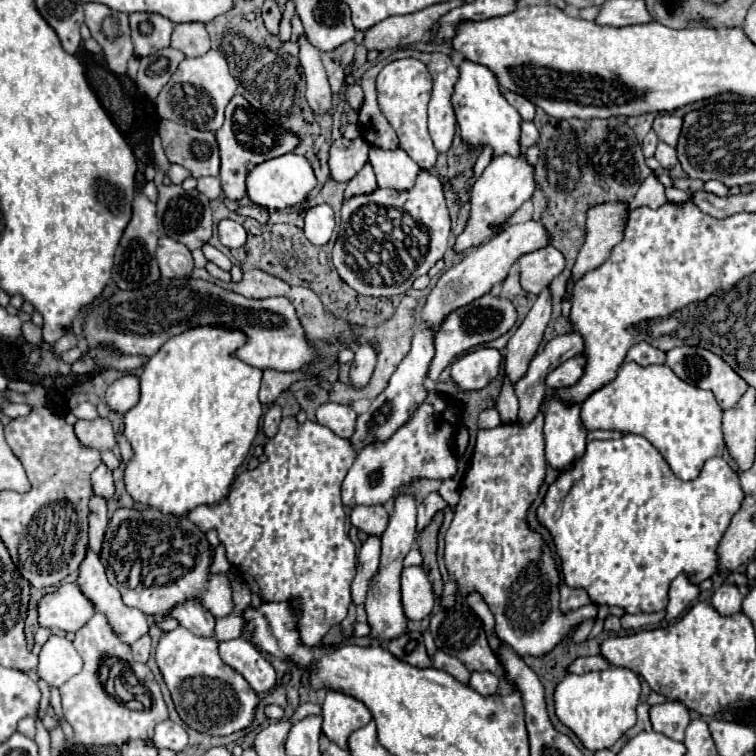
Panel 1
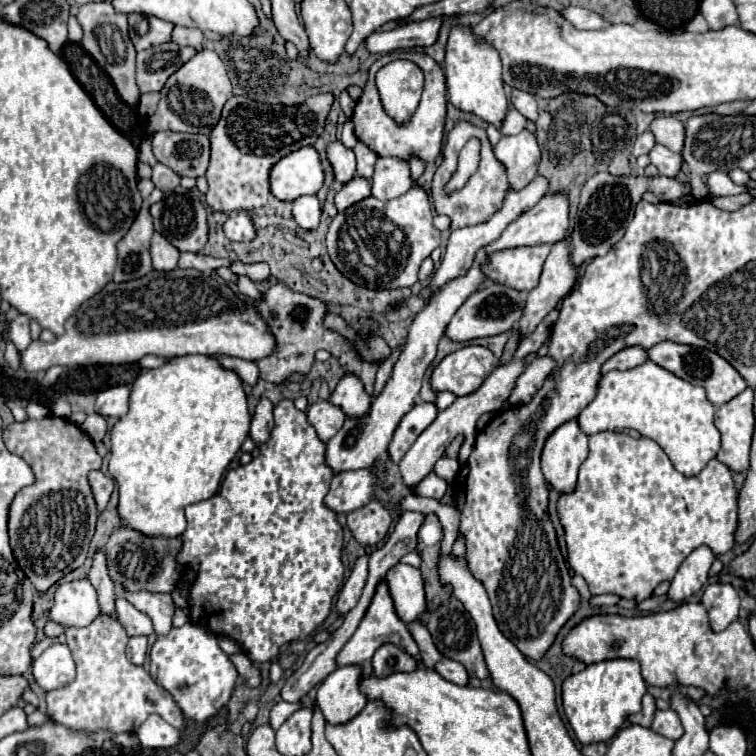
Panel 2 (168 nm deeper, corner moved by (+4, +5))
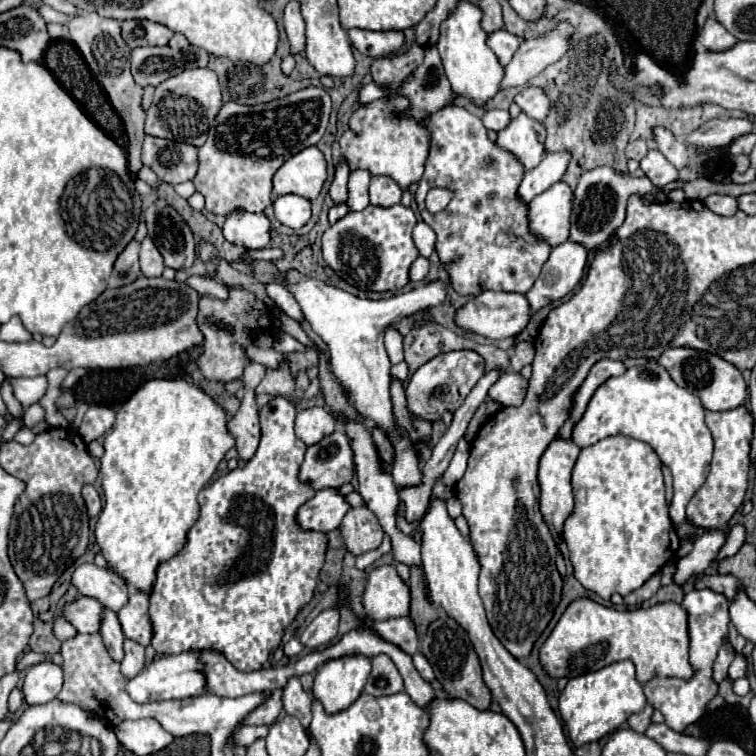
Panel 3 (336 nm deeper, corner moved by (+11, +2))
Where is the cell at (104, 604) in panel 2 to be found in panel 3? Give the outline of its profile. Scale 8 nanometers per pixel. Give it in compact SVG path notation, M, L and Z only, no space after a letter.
M103 607L101 611L101 629L99 629L107 649L109 649L109 655L115 659L115 661L121 661L123 659L123 631L121 631L121 625L117 621L117 613L111 611L109 607Z

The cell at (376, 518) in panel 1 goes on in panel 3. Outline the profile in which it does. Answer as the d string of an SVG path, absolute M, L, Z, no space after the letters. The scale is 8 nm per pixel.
M351 507L343 517L341 537L353 555L361 555L381 545L383 529L369 507Z

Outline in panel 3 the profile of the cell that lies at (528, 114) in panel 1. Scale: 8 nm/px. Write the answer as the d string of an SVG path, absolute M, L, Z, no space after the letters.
M527 87L527 89L523 89L521 93L515 95L513 101L515 101L515 103L521 107L521 111L523 111L527 117L531 117L531 119L543 121L545 115L549 113L549 99L547 99L547 97L543 95L543 91L537 89L537 87Z

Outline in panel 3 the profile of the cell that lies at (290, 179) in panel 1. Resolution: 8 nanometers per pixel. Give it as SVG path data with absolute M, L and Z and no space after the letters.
M307 147L285 161L273 177L273 199L281 195L301 195L315 199L327 179L327 167L323 153L317 147Z

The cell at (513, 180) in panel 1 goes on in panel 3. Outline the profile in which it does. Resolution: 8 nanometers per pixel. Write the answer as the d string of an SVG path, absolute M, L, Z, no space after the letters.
M525 113L513 119L509 127L499 131L499 137L497 137L497 145L513 153L517 161L521 161L525 171L541 163L543 151L545 151L543 141L545 141L545 127L539 121L529 119Z

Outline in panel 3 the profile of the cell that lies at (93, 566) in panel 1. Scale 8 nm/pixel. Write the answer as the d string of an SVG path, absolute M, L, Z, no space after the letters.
M131 591L131 601L117 613L119 623L127 639L133 639L147 647L153 637L153 629L149 625L149 595Z

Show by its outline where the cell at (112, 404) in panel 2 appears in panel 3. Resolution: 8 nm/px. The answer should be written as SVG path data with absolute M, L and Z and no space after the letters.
M91 405L83 417L83 423L79 427L79 435L85 439L85 443L95 441L97 437L105 435L115 421L115 411L105 405Z

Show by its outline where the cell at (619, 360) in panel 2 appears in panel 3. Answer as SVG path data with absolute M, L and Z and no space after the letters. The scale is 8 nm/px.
M601 359L593 365L593 369L589 371L587 379L583 381L583 385L579 387L577 395L575 395L575 405L573 405L573 411L571 411L571 417L565 421L565 425L561 427L559 431L559 437L567 439L571 437L571 429L573 429L573 423L583 415L591 395L595 393L595 389L607 381L609 377L615 377L615 375L623 375L627 371L627 367L623 365L623 361L617 361L617 359Z

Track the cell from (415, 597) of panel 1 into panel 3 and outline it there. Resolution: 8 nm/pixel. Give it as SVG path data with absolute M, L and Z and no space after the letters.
M393 565L369 569L365 579L363 605L367 617L375 621L409 615L409 585L397 575Z

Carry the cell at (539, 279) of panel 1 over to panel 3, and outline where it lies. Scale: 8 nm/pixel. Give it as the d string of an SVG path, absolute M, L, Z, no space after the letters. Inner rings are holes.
M451 105L433 113L427 119L427 127L431 131L431 147L429 147L429 157L425 163L425 173L419 181L415 199L417 199L423 221L437 233L435 249L447 273L451 275L455 291L461 295L479 295L481 291L487 291L487 289L527 293L533 287L535 279L539 277L541 267L551 253L551 247L545 241L537 241L529 233L527 205L523 205L515 197L517 187L523 179L521 163L511 153L497 147L497 143L489 141L487 129L483 127L481 119L467 113L461 107ZM433 187L449 187L455 191L451 203L439 213L429 213L425 209L425 195Z

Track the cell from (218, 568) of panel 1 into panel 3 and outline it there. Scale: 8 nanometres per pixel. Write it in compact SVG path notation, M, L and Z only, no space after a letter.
M93 563L79 565L73 573L73 585L81 595L95 597L101 605L119 611L129 601L129 587L111 569L101 569Z

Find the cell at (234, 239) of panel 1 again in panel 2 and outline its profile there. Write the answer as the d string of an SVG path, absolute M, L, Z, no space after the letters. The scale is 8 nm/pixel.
M234 212L224 224L224 234L234 242L250 242L256 236L250 212Z

